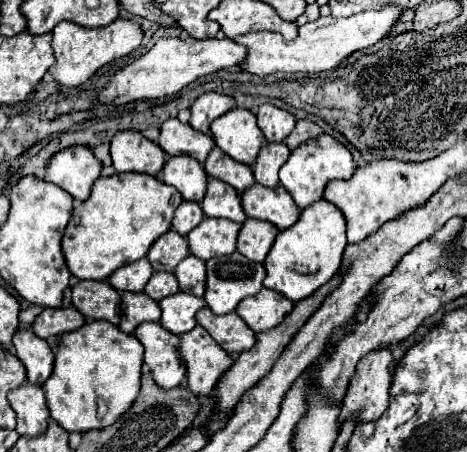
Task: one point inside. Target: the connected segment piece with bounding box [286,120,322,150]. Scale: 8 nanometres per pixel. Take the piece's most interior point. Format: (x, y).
(305, 129)

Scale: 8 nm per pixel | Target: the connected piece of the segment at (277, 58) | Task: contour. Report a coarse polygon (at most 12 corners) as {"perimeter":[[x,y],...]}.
{"perimeter":[[408,8],[318,18],[286,42],[252,32],[240,70],[334,70],[388,36]]}

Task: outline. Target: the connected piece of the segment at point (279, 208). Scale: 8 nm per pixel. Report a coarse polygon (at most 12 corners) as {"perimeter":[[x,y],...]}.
{"perimeter":[[254,184],[240,196],[246,216],[280,230],[300,208],[282,184]]}

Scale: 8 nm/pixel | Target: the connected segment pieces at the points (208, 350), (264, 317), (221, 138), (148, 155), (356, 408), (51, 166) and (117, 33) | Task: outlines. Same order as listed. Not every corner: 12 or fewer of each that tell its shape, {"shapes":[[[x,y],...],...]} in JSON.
{"shapes":[[[200,326],[180,336],[188,388],[208,396],[234,364]],[[262,288],[236,314],[254,330],[278,326],[294,308],[280,292]],[[250,110],[212,122],[216,146],[254,164],[264,134]],[[136,130],[116,132],[116,172],[158,176],[164,150]],[[392,352],[360,360],[340,424],[382,416],[390,400]],[[88,146],[56,152],[46,166],[52,182],[88,200],[102,162]],[[126,18],[104,28],[60,22],[54,30],[60,86],[76,88],[142,42]]]}

